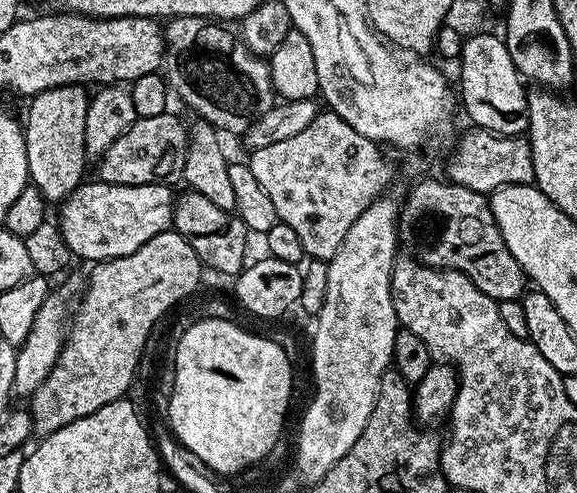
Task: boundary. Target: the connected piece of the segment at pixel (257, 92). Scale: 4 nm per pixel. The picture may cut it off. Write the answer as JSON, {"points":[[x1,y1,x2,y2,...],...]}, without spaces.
{"points":[[176,16,165,25,164,79,173,95,191,108,195,117,209,122,213,128,244,134,270,108,275,107,276,93,270,77,270,65,261,56,248,50,241,35,225,23,203,16]]}

